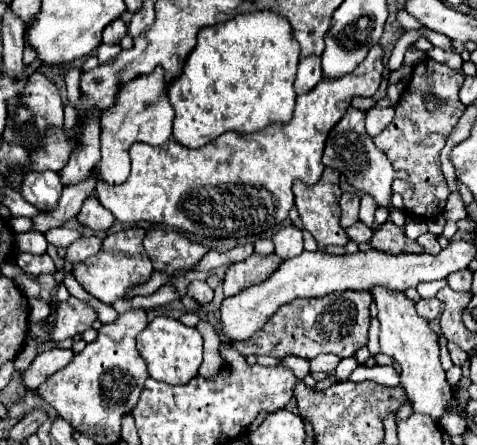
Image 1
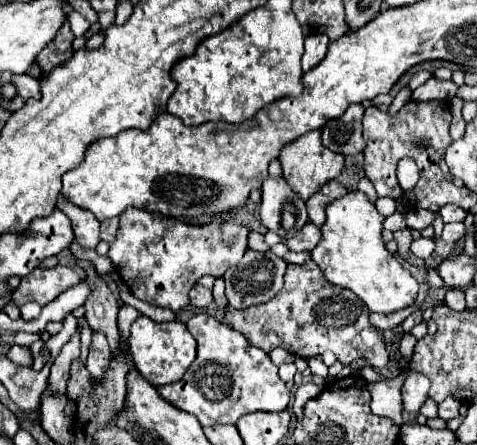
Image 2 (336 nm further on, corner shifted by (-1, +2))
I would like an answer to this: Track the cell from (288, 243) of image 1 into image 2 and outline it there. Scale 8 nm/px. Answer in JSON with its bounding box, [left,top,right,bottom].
[261,176,307,238]

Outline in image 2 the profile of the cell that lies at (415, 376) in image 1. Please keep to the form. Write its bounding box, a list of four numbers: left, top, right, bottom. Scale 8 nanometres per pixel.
[311,192,419,314]

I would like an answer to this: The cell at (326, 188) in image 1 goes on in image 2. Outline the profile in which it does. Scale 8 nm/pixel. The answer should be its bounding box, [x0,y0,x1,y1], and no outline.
[279,130,343,200]

